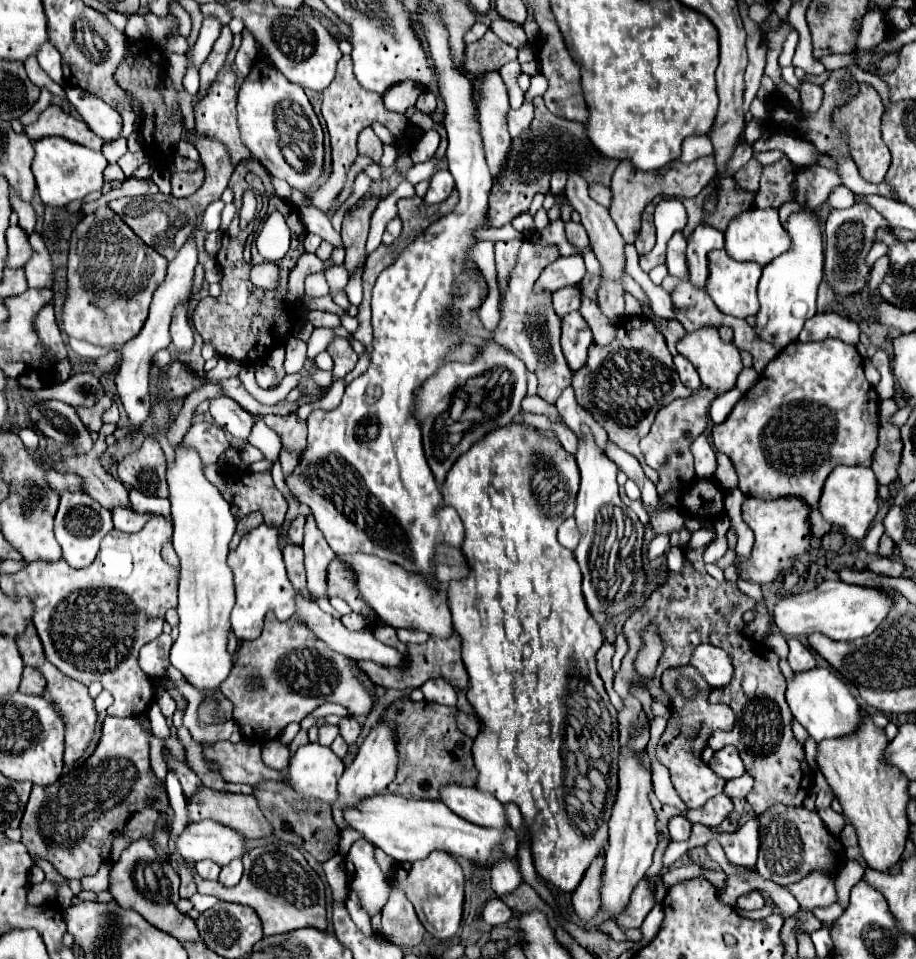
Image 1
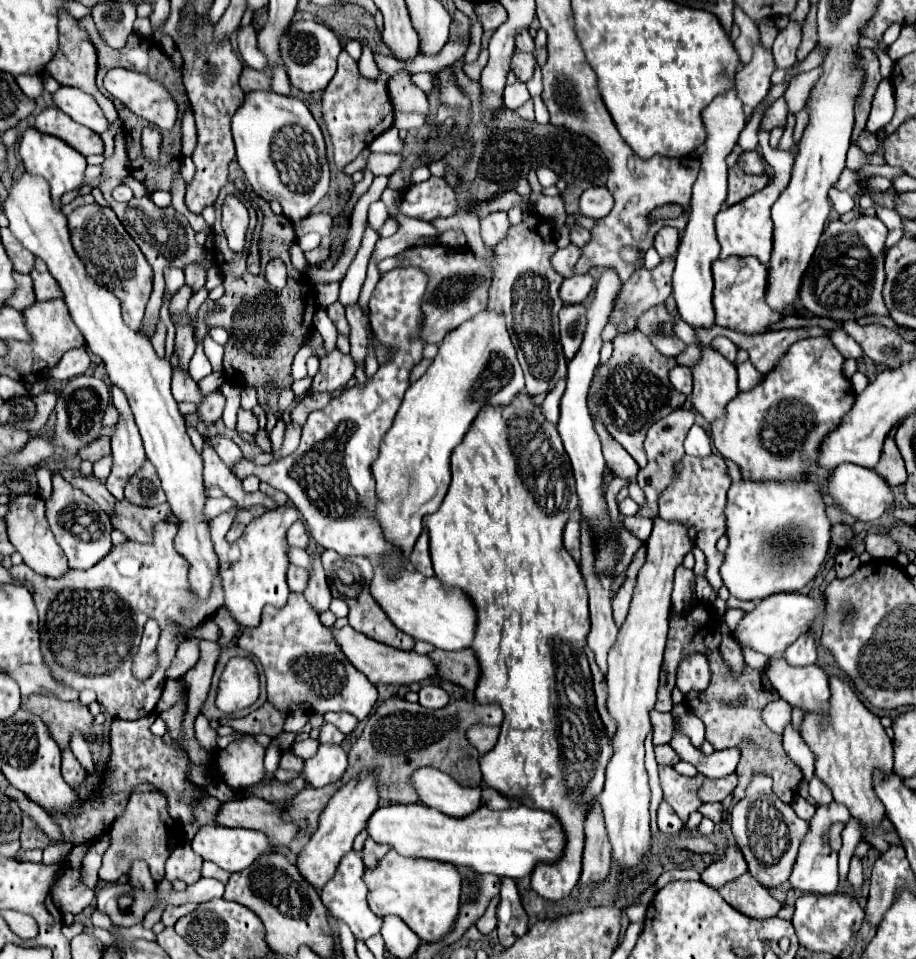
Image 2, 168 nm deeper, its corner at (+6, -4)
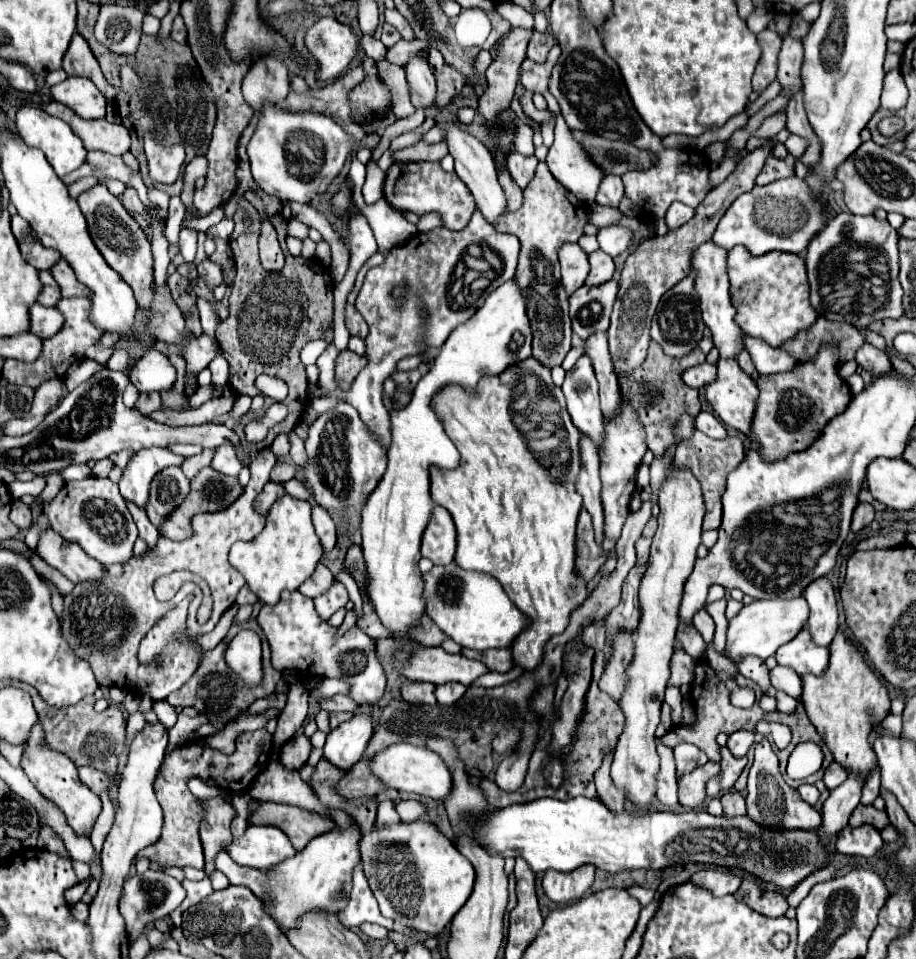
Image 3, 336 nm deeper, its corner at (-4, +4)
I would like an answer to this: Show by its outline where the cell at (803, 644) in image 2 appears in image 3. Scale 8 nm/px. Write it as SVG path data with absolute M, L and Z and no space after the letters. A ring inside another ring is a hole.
M822 576L806 586L804 598L810 608L808 626L812 632L812 640L818 646L828 646L838 630L838 610L836 610L836 594L832 580Z

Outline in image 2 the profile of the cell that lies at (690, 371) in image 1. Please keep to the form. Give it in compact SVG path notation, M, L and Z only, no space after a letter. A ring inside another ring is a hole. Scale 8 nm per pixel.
M676 366L670 372L670 382L682 394L692 394L692 372L688 366Z

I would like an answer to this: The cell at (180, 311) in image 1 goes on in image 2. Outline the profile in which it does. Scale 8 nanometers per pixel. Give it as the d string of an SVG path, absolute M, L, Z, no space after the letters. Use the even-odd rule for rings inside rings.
M166 268L164 278L166 278L166 294L168 294L168 304L170 304L172 296L176 294L176 288L184 284L184 274L180 268Z

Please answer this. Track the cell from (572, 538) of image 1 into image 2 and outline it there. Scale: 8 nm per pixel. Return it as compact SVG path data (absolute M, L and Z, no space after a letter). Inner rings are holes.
M574 512L564 528L564 548L568 554L572 554L574 560L580 560L580 520Z

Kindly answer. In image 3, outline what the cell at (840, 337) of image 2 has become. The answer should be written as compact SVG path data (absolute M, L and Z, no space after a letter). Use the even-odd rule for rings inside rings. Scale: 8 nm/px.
M864 344L858 354L856 354L856 362L862 370L870 372L872 378L878 378L878 376L888 376L894 372L888 356L884 352L880 352L878 348L874 348L872 344Z

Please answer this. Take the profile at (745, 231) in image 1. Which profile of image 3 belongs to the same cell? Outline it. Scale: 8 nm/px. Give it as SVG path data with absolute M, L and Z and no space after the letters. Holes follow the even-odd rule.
M776 180L766 186L756 186L746 194L740 194L720 218L712 242L724 250L742 244L754 256L762 256L772 250L800 254L810 244L812 236L816 236L830 218L832 206L826 200L814 200L814 196L806 192L806 180Z

